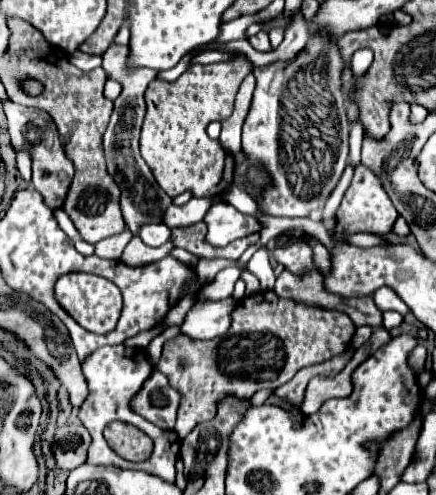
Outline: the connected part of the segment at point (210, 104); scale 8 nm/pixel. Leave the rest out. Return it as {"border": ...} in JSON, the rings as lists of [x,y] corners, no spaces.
{"border":[[[235,51],[233,61],[225,63],[213,63],[213,65],[191,65],[177,81],[159,81],[153,79],[145,91],[145,121],[141,129],[141,155],[145,163],[151,167],[151,173],[157,183],[161,183],[161,189],[169,197],[177,197],[185,191],[191,191],[193,197],[209,197],[209,195],[219,195],[225,189],[231,187],[233,183],[233,173],[235,173],[235,161],[233,157],[221,147],[219,141],[213,141],[207,137],[205,129],[211,121],[223,121],[231,115],[233,111],[233,99],[235,91],[239,89],[239,83],[245,75],[251,73],[253,63],[249,57],[241,51]]]}

